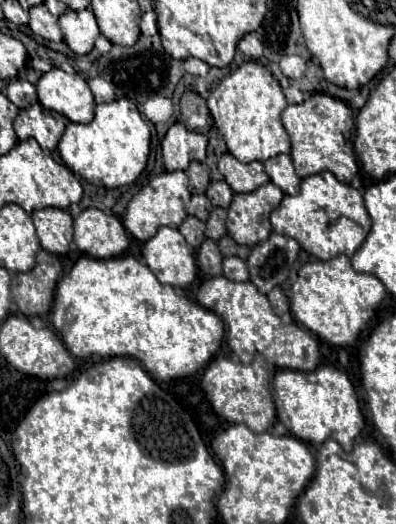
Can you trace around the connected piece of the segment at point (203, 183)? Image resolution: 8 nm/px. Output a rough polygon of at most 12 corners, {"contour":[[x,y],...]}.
{"contour":[[191,161],[187,175],[195,193],[205,193],[209,175],[199,161]]}

